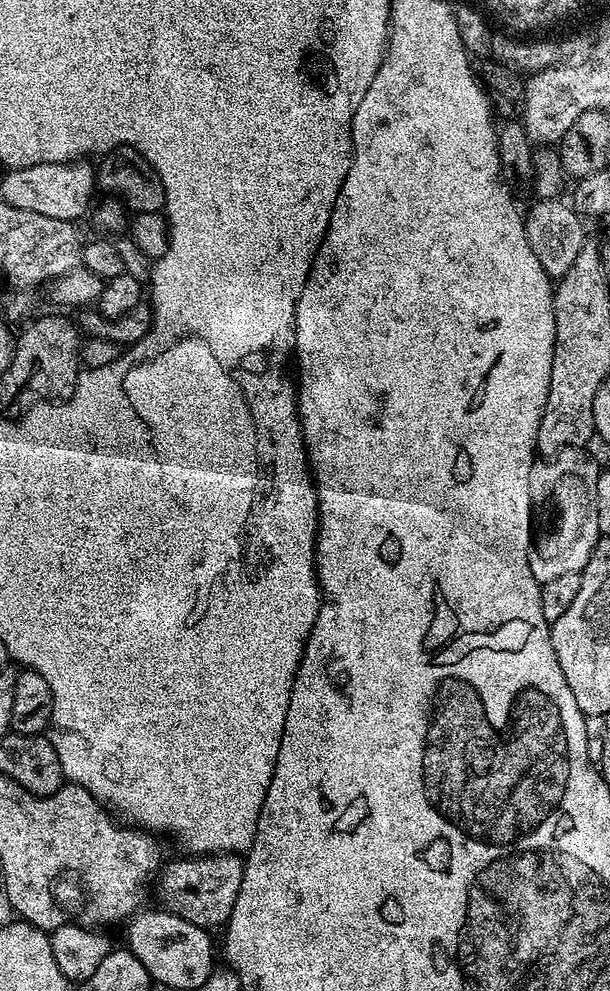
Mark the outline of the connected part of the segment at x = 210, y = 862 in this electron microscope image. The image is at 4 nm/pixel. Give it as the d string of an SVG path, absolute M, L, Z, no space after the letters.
M234 852L194 854L188 860L172 860L158 873L156 900L161 909L173 912L205 930L227 925L242 886L243 859Z

